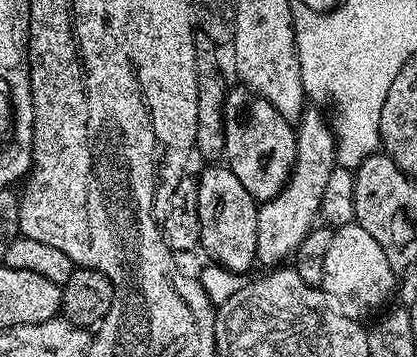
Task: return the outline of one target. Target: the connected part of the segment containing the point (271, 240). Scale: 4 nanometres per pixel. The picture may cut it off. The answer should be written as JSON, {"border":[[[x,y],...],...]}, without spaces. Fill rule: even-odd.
{"border":[[[307,108],[297,122],[296,159],[294,169],[290,172],[290,180],[277,195],[261,202],[258,206],[256,239],[258,240],[257,264],[259,266],[278,267],[289,262],[300,245],[304,243],[310,230],[315,228],[316,218],[320,213],[320,199],[324,195],[324,186],[328,184],[328,175],[332,175],[338,159],[338,146],[334,139],[331,122],[327,118],[325,121],[318,109],[321,108]]]}

